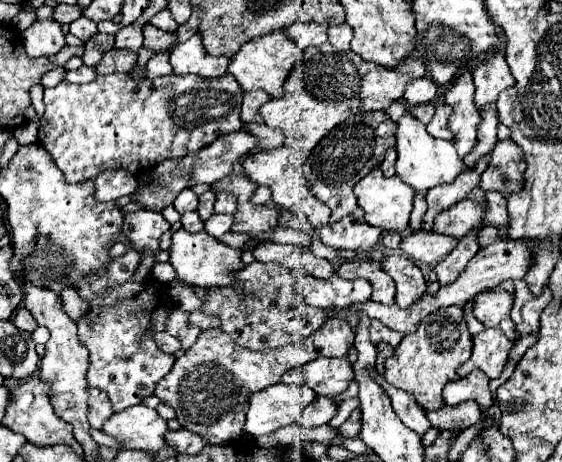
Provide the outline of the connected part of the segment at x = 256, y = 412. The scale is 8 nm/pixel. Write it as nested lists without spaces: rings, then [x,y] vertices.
[[[276,383],[250,397],[244,431],[252,437],[294,425],[302,411],[314,401],[314,391],[304,385]]]

